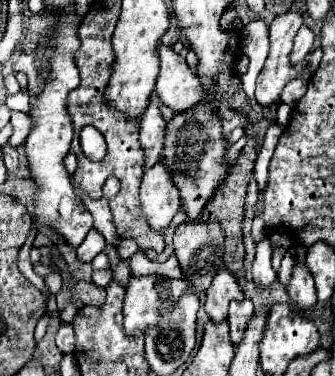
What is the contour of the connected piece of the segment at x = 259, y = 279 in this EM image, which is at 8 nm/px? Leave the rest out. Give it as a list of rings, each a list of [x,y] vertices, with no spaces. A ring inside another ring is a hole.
[[[271,241],[257,243],[257,255],[253,261],[253,281],[259,287],[269,287],[277,279],[277,273],[271,267],[271,249],[273,249]]]

